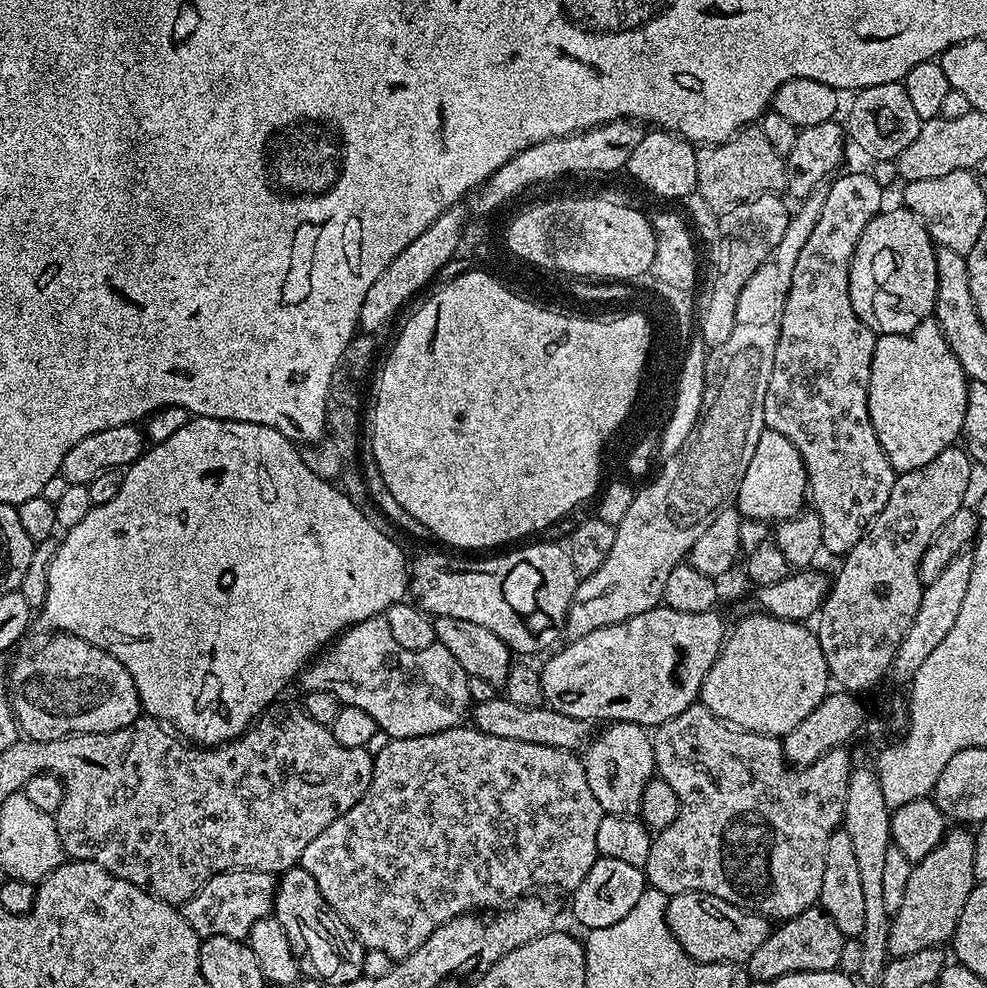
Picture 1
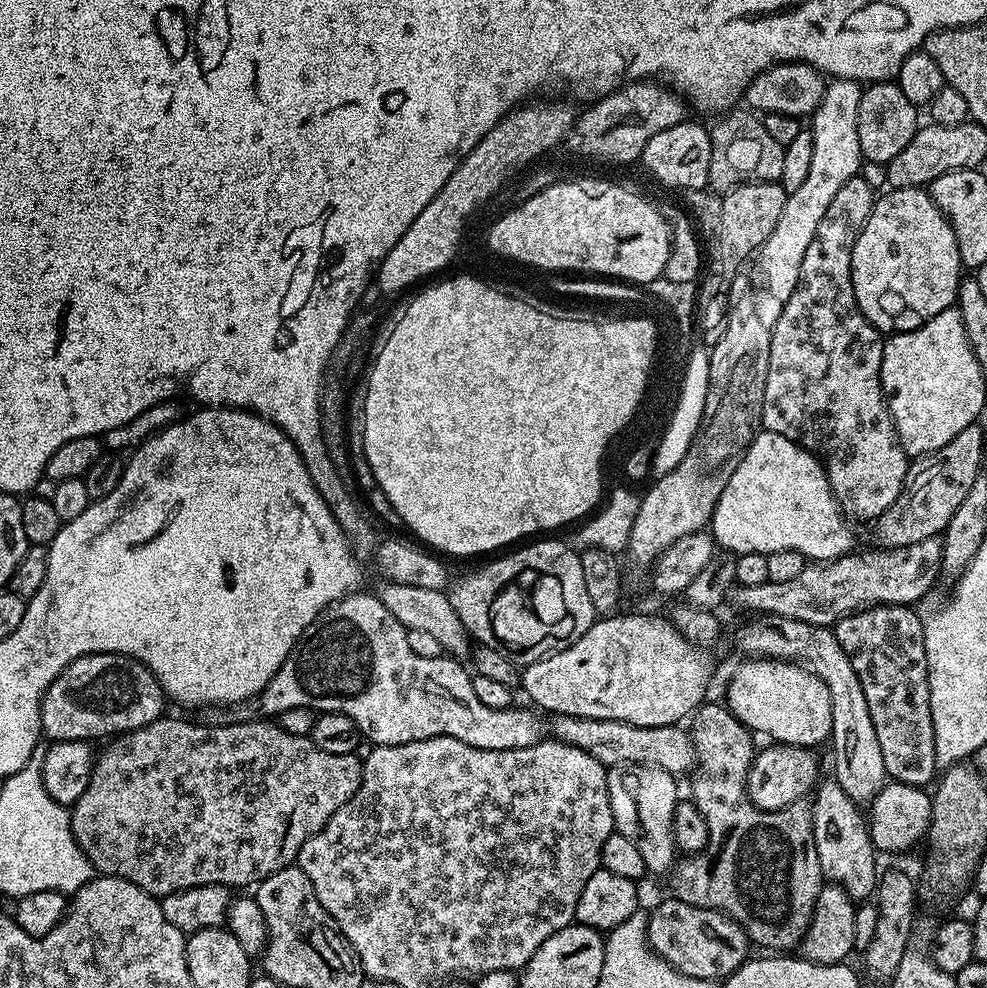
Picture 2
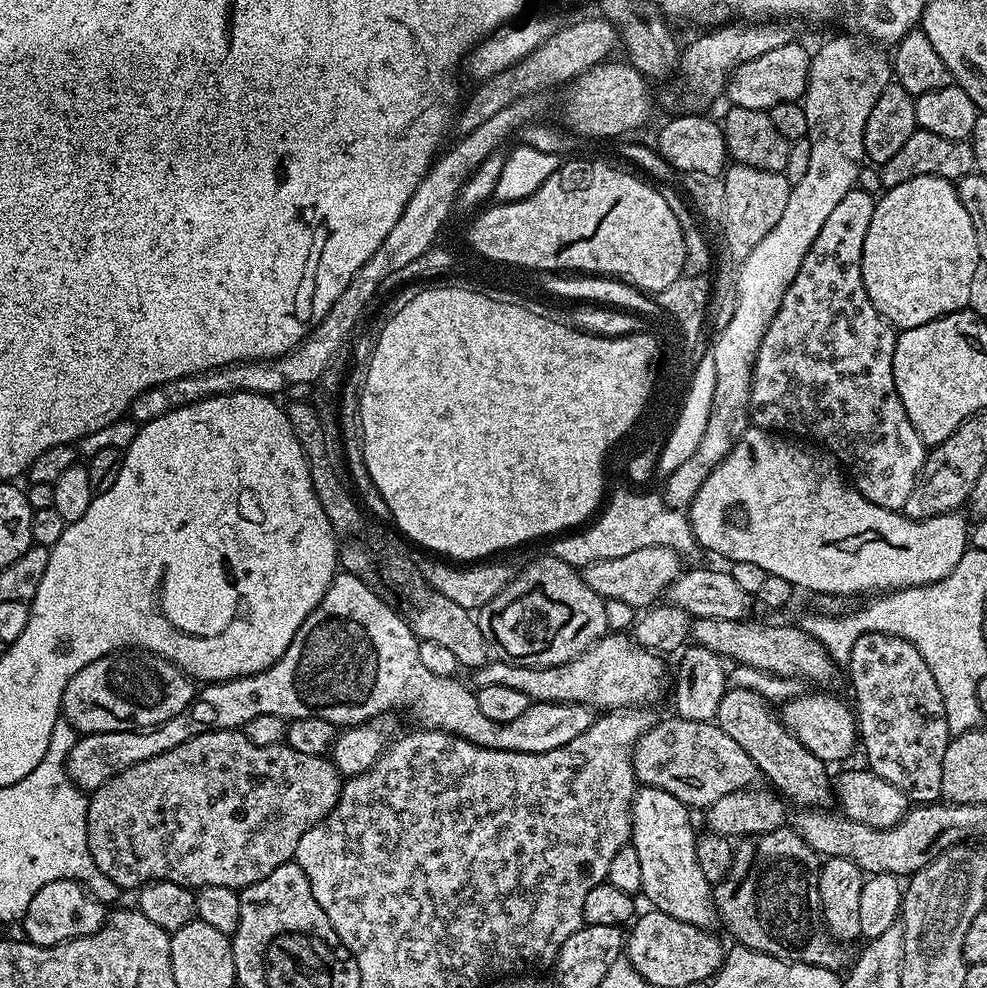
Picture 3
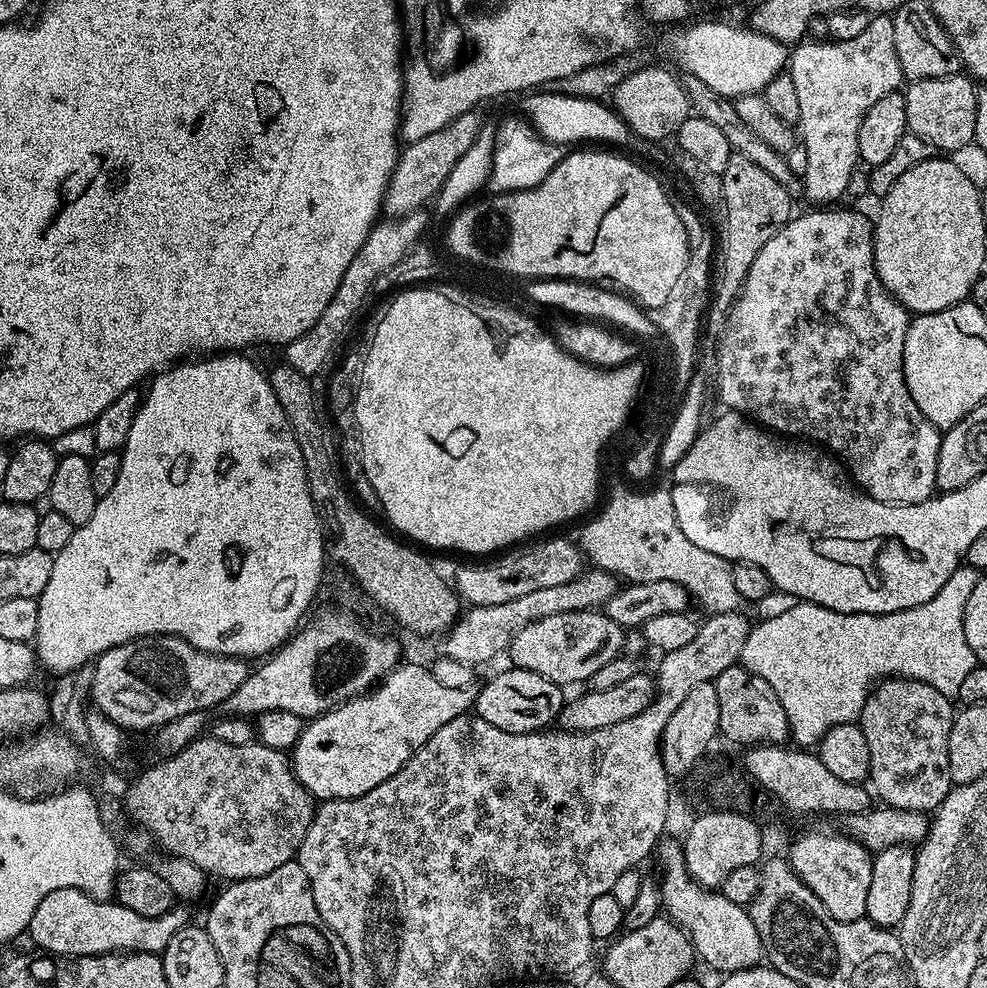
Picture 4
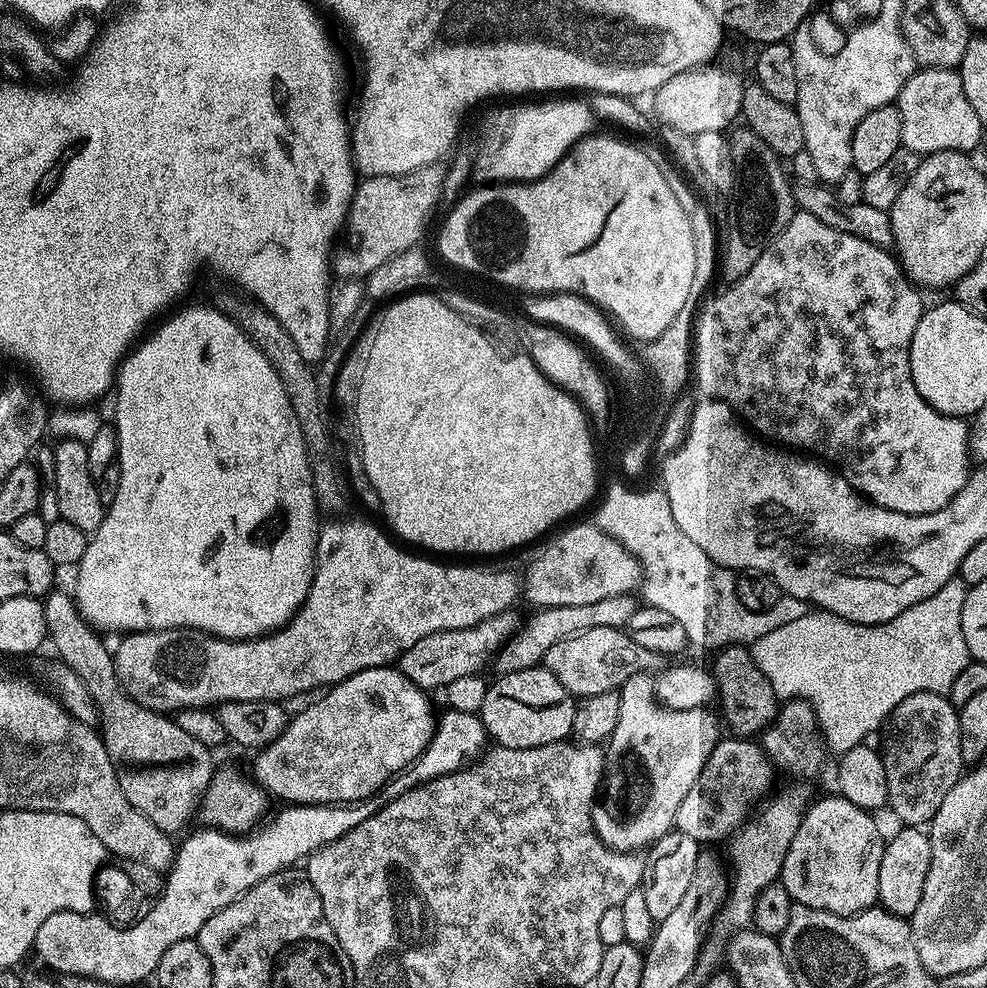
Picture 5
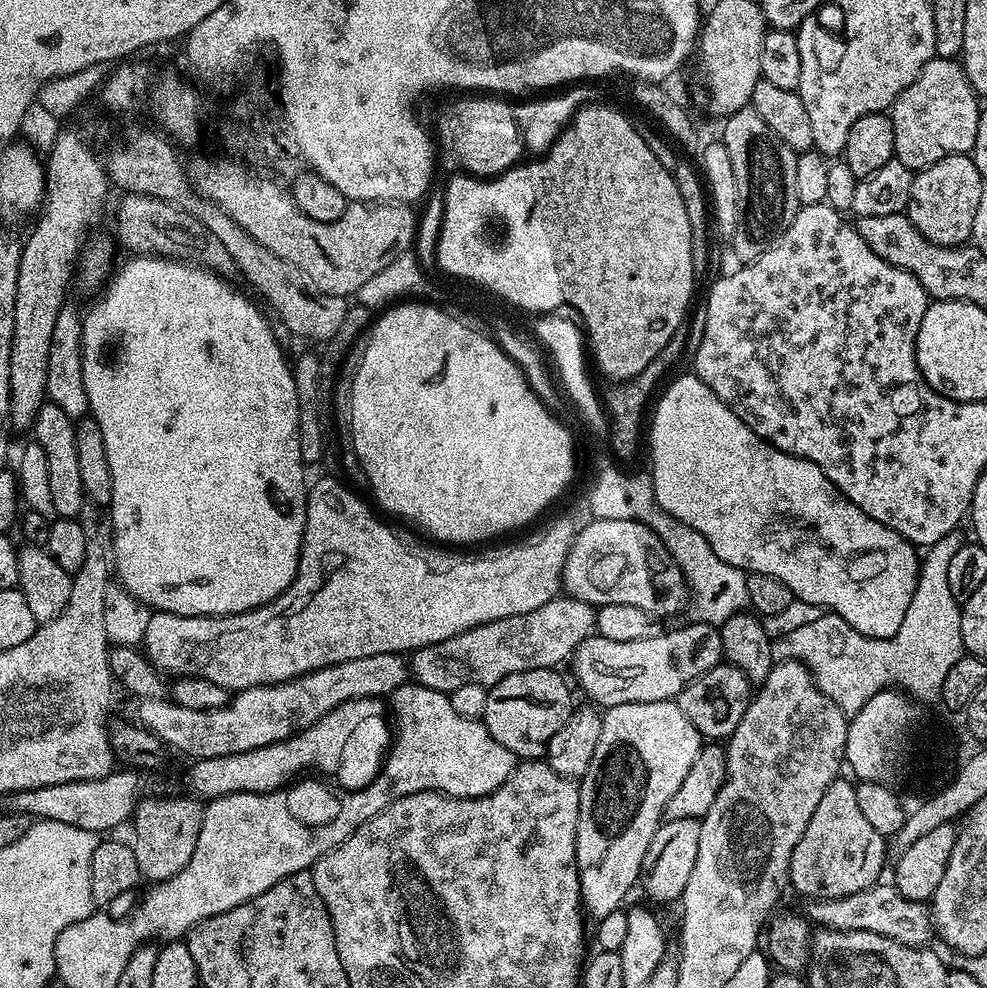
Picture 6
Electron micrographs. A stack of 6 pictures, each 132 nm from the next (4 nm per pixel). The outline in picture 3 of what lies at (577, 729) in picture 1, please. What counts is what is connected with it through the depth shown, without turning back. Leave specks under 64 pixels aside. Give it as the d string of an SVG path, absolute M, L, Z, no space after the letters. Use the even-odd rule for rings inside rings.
M671 718L653 723L636 739L632 748L632 765L641 785L666 790L674 794L690 810L707 810L718 798L734 794L757 783L756 764L726 734L720 725L707 720L681 720Z

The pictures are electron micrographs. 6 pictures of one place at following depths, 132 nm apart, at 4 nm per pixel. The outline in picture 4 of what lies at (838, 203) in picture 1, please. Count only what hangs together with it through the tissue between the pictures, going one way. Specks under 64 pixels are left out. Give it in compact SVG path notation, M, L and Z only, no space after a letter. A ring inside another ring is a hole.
M828 206L823 210L812 210L816 212L804 212L793 215L785 224L782 230L778 230L778 234L774 234L774 238L770 238L770 242L766 242L766 246L762 246L762 250L758 250L758 258L754 258L754 266L750 266L748 277L744 279L744 286L740 289L739 296L736 297L735 304L732 305L727 313L728 321L724 324L724 333L720 336L720 341L716 344L716 392L720 395L720 400L724 403L725 409L740 413L741 416L755 422L757 425L763 426L765 429L771 430L776 434L787 434L792 438L803 438L808 442L815 442L817 445L823 446L831 455L839 458L848 475L867 495L873 496L875 500L881 500L887 504L921 504L924 500L931 500L937 491L936 475L938 474L938 452L940 450L941 429L936 428L930 422L930 418L926 418L926 414L922 414L922 410L918 410L918 406L914 402L914 398L910 398L910 390L906 386L906 378L904 377L904 343L906 342L906 330L910 323L910 313L892 297L888 291L882 286L882 282L876 273L876 263L874 262L874 246L872 245L872 233L874 224L871 219L868 220L860 212L851 212L848 208L836 208L840 206Z

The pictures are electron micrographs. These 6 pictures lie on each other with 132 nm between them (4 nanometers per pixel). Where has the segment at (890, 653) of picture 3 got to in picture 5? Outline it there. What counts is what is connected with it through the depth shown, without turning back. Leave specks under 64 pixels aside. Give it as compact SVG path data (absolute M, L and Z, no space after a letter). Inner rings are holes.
M915 692L894 706L886 721L892 748L883 749L887 807L904 826L924 826L934 818L942 798L960 781L966 764L960 754L960 713L947 695Z

